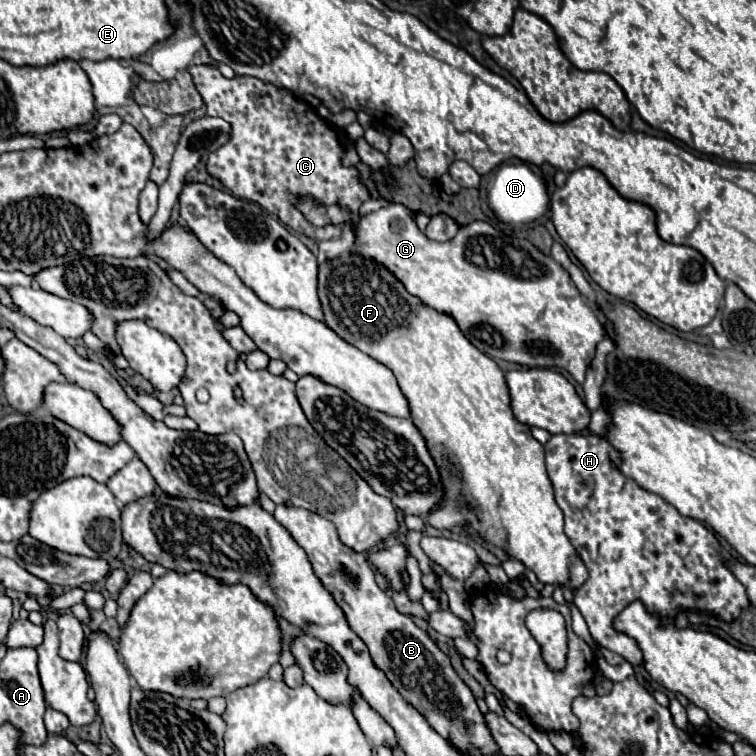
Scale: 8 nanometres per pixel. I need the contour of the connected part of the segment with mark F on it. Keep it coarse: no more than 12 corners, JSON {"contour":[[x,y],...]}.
{"contour":[[378,261],[318,267],[386,365],[468,527],[540,583],[588,569],[502,369]]}

